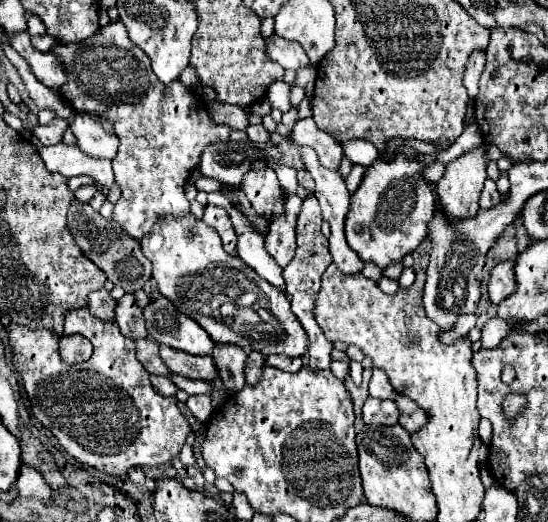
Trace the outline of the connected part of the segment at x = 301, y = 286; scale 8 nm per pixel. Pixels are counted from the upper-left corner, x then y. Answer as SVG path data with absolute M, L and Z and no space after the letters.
M309 195L303 205L301 205L301 213L297 217L297 255L293 257L293 261L285 267L283 277L287 283L287 295L291 301L291 311L295 313L295 317L299 319L301 327L305 329L307 337L309 337L309 367L311 369L327 369L331 363L331 349L333 345L325 339L321 327L317 325L317 321L313 319L313 303L317 299L317 291L321 285L321 275L325 273L325 269L333 263L331 255L329 255L329 247L327 247L327 237L321 233L321 209L319 203L315 199L315 195Z

